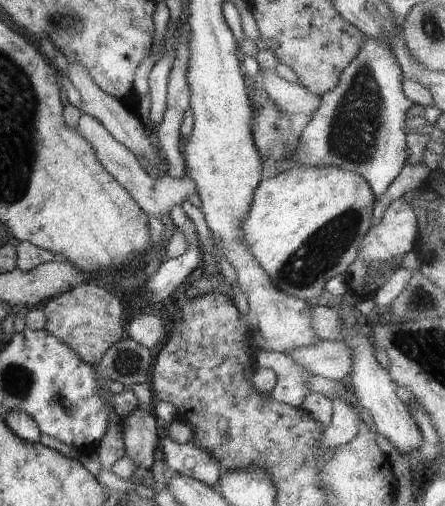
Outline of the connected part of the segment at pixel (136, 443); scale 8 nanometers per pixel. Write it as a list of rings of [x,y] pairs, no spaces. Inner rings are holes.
[[[138,406],[121,422],[124,433],[124,457],[132,459],[136,467],[150,472],[154,463],[154,453],[159,448],[153,414]]]

